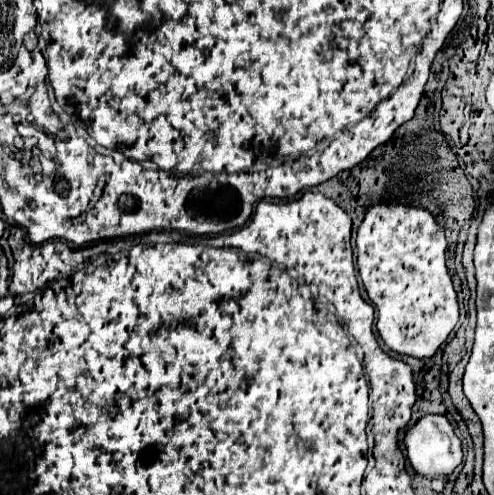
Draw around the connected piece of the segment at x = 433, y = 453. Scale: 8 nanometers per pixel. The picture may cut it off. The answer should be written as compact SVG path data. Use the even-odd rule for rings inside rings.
M442 414L422 416L412 428L406 430L404 444L406 444L406 454L408 454L412 468L418 474L428 476L428 478L436 478L436 476L444 478L444 476L452 474L454 468L462 462L462 442L460 442L460 438L456 438L454 428L448 422L448 418Z

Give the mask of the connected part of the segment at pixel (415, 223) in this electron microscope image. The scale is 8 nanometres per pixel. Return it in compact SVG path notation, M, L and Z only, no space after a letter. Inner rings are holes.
M374 204L366 210L364 222L358 228L356 246L358 272L376 308L376 328L382 342L398 354L406 354L412 358L430 358L458 322L458 300L452 286L452 278L446 268L444 230L436 224L434 216L428 210Z

